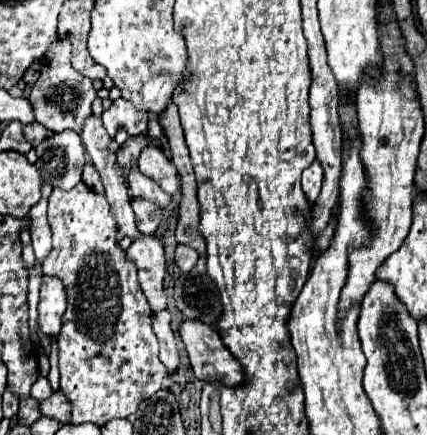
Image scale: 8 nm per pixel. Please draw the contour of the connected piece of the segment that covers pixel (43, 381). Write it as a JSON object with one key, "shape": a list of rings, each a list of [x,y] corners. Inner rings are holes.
{"shape":[[[38,377],[38,381],[32,385],[32,393],[30,393],[36,401],[44,401],[52,395],[52,389],[50,389],[50,383],[46,377]]]}

